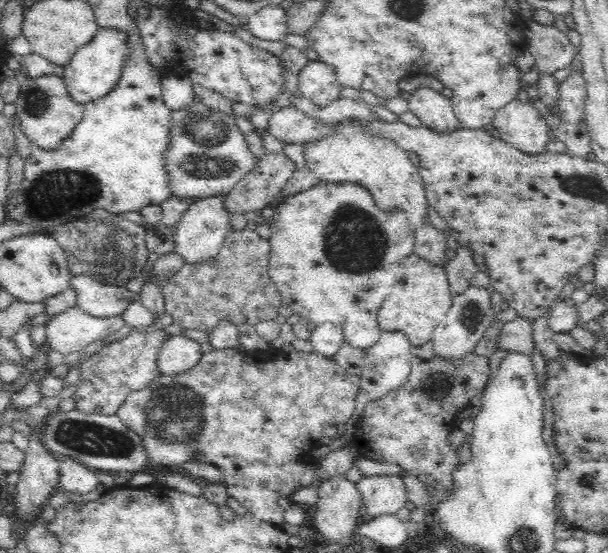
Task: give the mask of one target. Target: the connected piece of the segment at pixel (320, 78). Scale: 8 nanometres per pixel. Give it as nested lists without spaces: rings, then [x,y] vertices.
[[[310,61],[298,74],[300,94],[311,100],[318,108],[326,108],[338,100],[342,85],[336,79],[334,67],[324,62]]]

